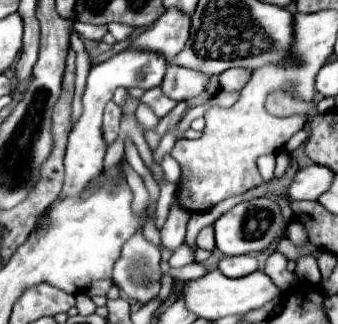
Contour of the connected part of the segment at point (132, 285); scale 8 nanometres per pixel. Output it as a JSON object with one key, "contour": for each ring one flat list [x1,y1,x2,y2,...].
{"contour":[[136,233,122,249,120,259,114,265,112,281,134,301,148,303,160,291,160,251,146,241,142,233]]}

